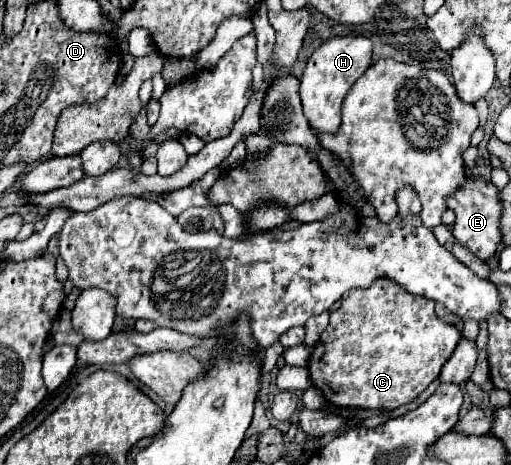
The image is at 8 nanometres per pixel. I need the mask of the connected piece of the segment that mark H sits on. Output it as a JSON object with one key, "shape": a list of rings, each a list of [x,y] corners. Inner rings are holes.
{"shape":[[[333,37],[323,43],[307,61],[305,73],[301,77],[301,103],[309,125],[321,133],[337,133],[341,125],[341,103],[351,89],[351,85],[369,69],[371,65],[371,41],[367,37]]]}

